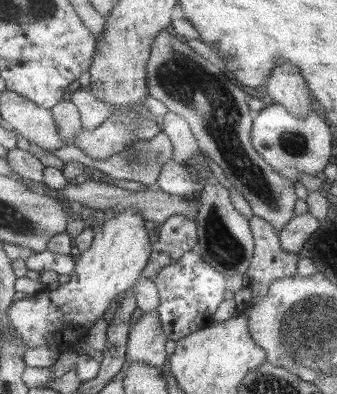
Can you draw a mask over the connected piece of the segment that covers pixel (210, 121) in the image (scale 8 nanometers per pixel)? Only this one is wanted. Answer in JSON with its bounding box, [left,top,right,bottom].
[148,30,296,231]

